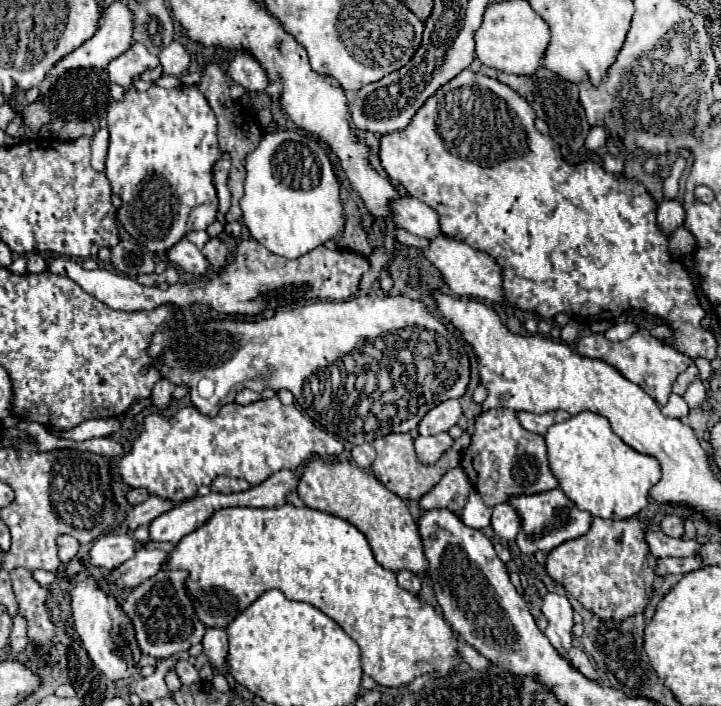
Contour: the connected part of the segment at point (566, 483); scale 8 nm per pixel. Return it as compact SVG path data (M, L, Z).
M582 411L568 421L552 425L546 435L548 463L564 495L580 509L602 519L630 519L648 505L648 491L660 481L654 457L628 447L612 433L606 417Z

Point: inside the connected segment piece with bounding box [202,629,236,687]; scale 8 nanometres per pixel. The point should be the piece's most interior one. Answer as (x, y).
(215, 643)

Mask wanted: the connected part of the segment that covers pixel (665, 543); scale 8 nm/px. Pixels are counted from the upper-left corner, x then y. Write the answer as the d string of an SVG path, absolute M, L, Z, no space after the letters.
M646 531L644 541L654 557L692 557L700 549L696 541L672 539L660 531Z

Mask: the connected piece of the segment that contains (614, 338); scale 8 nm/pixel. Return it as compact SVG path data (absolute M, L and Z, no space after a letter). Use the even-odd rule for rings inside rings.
M620 323L620 325L614 325L610 327L604 335L612 342L624 341L636 331L636 325L634 323Z

